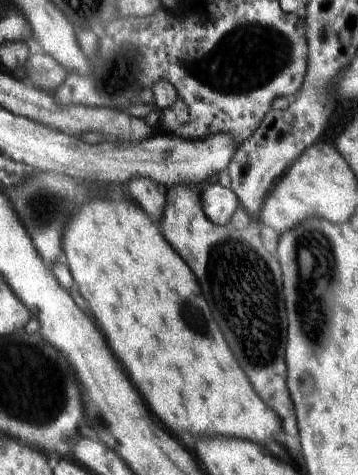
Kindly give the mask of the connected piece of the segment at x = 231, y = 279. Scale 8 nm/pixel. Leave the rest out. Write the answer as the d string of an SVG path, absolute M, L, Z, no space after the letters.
M180 184L168 188L163 214L157 220L159 230L193 270L199 286L203 284L203 296L213 316L221 324L229 348L241 362L241 368L249 374L257 394L261 394L267 406L279 416L281 432L297 438L299 429L294 402L291 402L287 388L287 312L285 298L281 298L283 280L277 255L263 248L256 222L238 229L229 224L217 226L207 220L200 199L200 191L206 184Z

